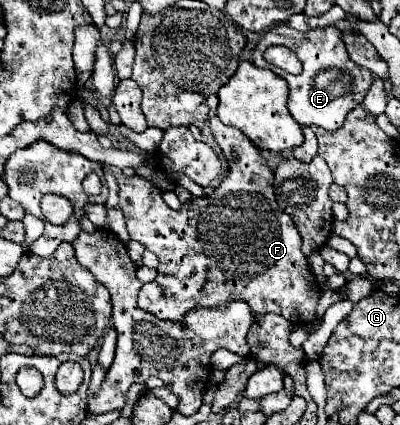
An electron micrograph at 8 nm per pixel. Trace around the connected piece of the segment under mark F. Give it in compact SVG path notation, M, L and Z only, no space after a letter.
M214 115L210 117L210 129L228 159L230 173L224 183L220 183L212 193L208 193L206 197L192 197L182 205L180 211L172 211L164 203L162 191L144 177L134 175L128 179L118 167L106 163L102 165L116 177L120 185L120 209L124 211L130 237L140 241L160 259L158 277L140 289L138 305L160 319L182 321L184 315L196 307L214 309L232 301L244 301L250 305L252 315L278 313L296 327L310 327L316 321L320 287L306 263L306 255L300 251L300 235L294 223L276 203L272 169L266 165L260 149L252 145L252 141L246 139L246 135L236 127L226 127Z

